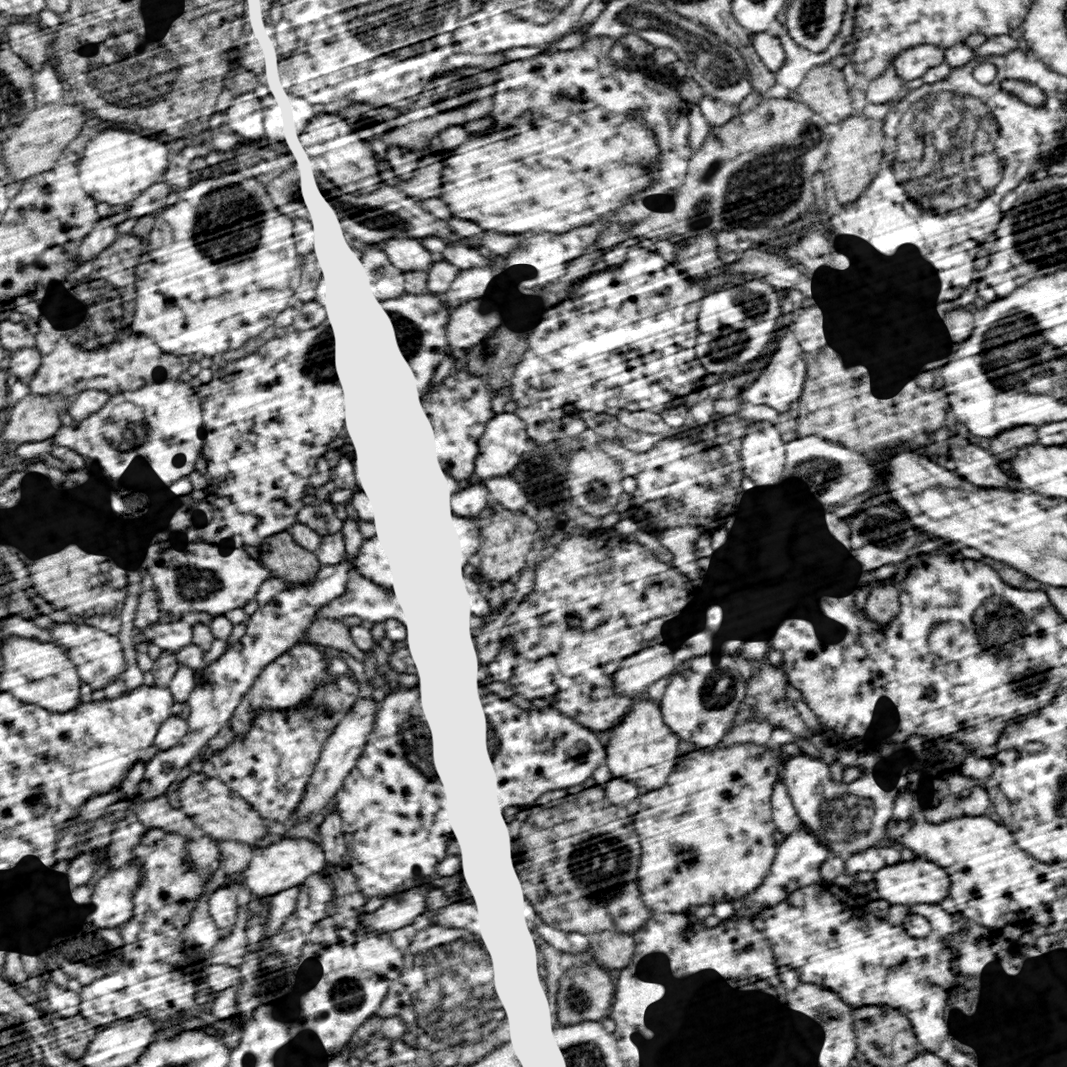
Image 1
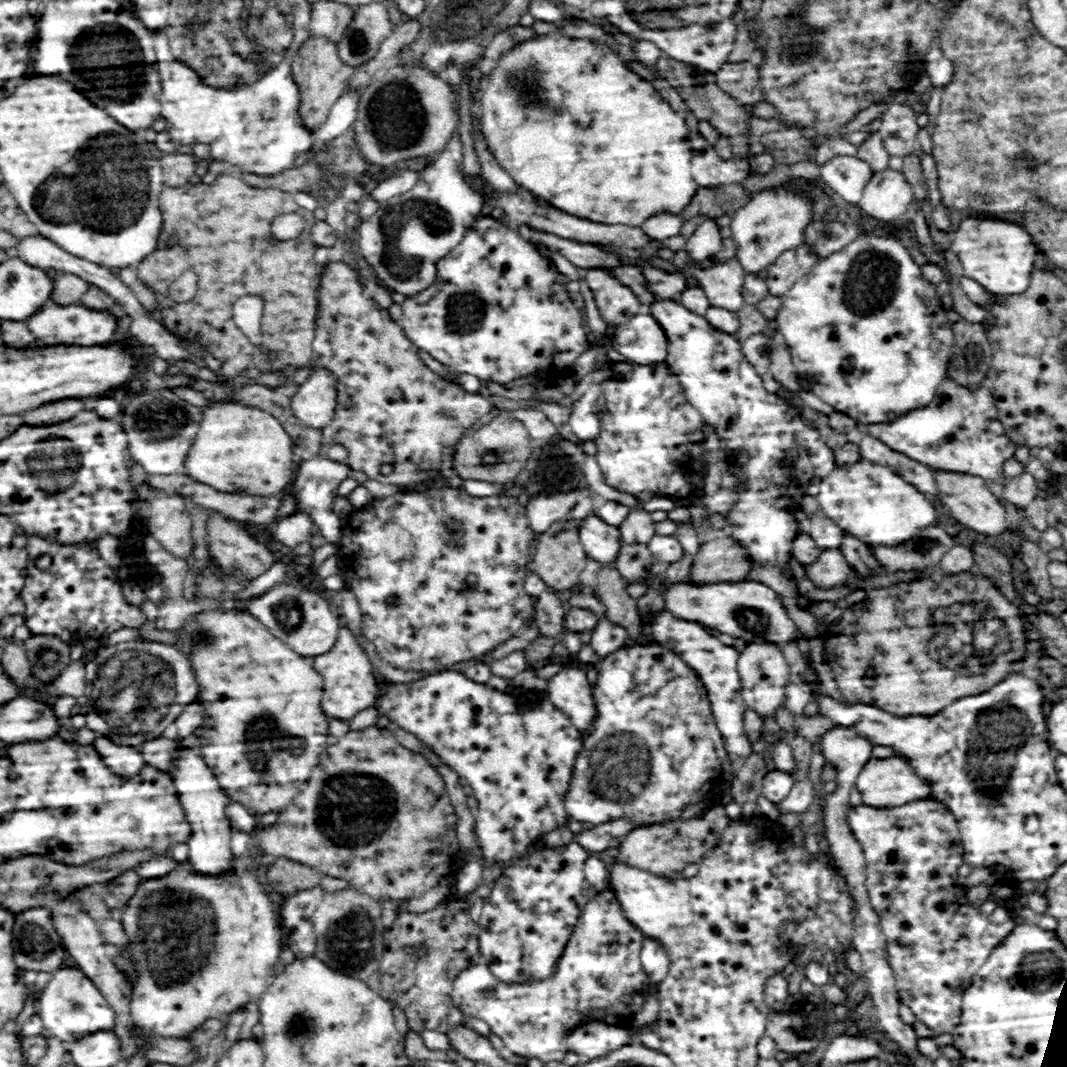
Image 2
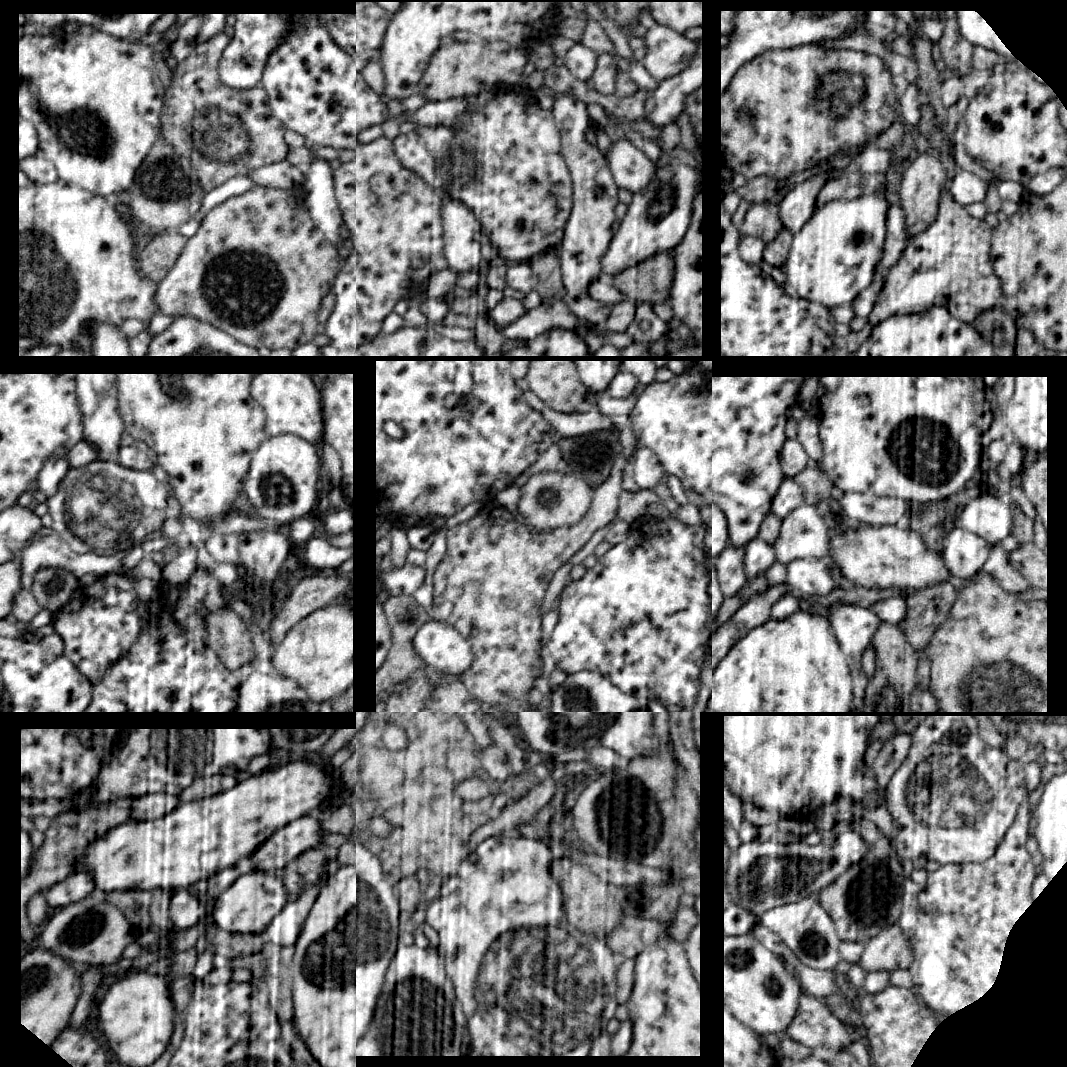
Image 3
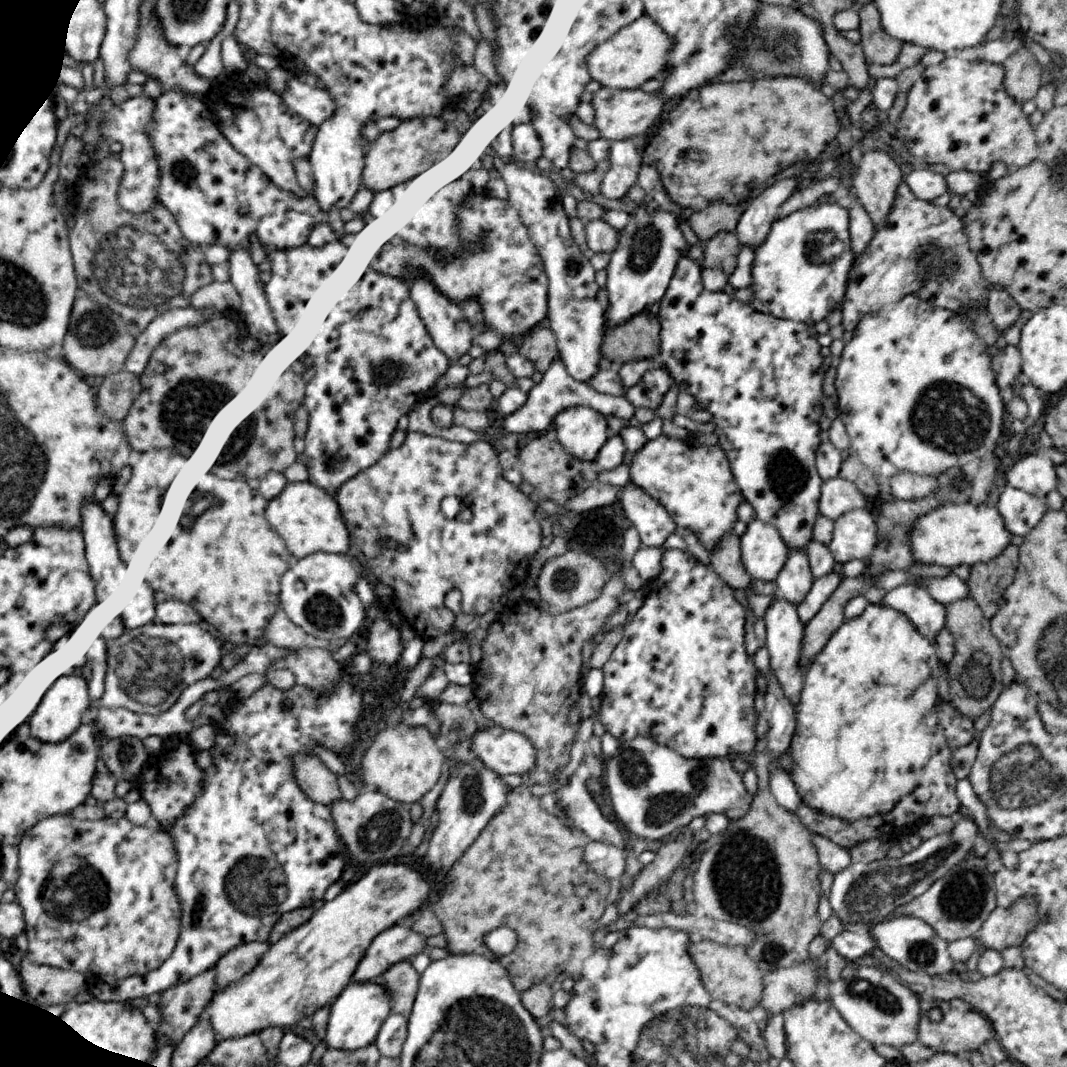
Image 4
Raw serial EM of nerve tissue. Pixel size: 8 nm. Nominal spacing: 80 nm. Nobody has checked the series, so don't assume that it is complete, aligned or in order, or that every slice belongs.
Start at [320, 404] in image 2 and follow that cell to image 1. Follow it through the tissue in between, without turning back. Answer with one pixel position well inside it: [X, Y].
[762, 452]

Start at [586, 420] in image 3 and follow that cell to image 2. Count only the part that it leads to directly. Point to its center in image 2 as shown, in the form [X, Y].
[543, 511]

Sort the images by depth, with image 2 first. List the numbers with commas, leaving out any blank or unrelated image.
2, 3, 4, 1

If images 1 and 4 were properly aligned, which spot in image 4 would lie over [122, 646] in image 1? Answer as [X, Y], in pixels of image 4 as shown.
[629, 138]

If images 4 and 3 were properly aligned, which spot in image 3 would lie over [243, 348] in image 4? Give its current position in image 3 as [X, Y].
[301, 232]

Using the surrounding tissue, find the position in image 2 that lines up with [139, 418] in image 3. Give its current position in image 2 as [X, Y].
[215, 746]

